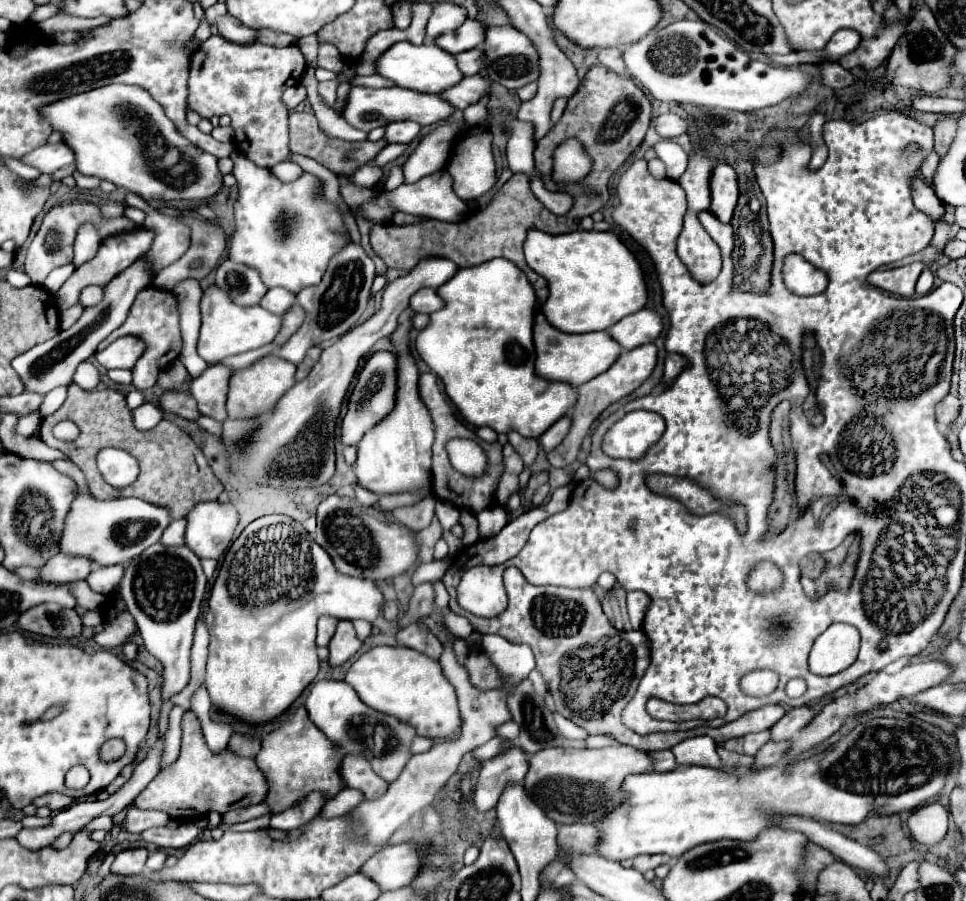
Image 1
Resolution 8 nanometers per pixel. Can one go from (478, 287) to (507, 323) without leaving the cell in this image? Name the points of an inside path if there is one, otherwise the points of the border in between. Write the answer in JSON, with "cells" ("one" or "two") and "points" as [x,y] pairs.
{"cells":"one","points":[[491,309]]}

